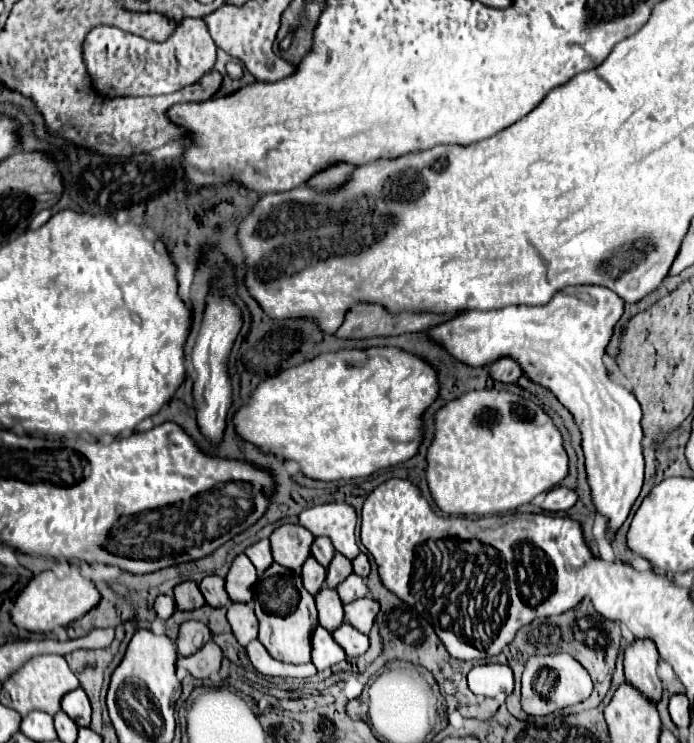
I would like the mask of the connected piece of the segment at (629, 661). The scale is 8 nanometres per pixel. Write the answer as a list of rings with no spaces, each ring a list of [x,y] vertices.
[[[635,640],[625,650],[625,680],[637,688],[647,700],[657,704],[661,700],[661,680],[657,678],[659,654],[649,640]]]

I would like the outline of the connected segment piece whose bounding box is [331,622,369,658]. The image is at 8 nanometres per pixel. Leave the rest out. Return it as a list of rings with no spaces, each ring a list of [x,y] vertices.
[[[343,622],[339,628],[335,628],[331,632],[333,640],[337,640],[337,644],[345,650],[345,654],[349,658],[355,658],[355,656],[361,656],[367,648],[369,648],[369,638],[361,632],[357,632],[351,624]]]

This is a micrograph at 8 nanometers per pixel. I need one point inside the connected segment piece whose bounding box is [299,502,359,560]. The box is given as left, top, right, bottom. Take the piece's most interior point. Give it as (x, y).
(336, 521)

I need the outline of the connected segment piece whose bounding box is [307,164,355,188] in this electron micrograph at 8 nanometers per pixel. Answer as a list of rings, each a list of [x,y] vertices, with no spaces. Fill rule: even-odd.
[[[337,164],[333,168],[327,168],[319,174],[315,174],[307,184],[313,186],[313,188],[329,188],[329,186],[337,186],[341,182],[347,180],[347,176],[355,170],[355,166],[349,166],[349,164]]]

